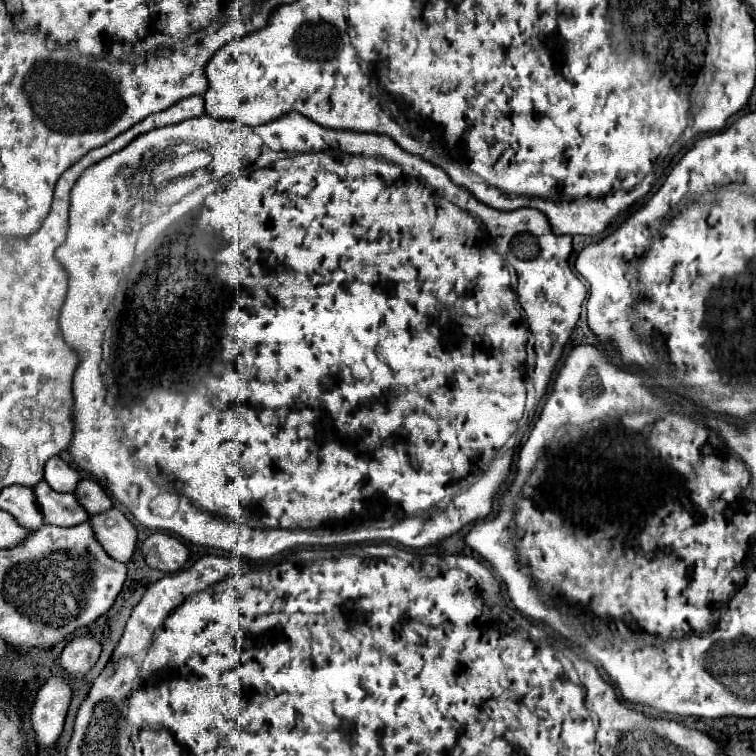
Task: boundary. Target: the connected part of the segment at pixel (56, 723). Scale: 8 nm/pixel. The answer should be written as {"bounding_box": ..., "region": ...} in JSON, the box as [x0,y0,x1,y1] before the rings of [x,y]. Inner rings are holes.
{"bounding_box":[32,677,72,747],"region":[[[52,677],[38,691],[32,707],[32,729],[42,747],[52,747],[64,729],[64,719],[72,699],[72,689],[64,677]]]}

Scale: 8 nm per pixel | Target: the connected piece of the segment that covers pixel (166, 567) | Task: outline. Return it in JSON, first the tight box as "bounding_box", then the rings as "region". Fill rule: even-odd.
{"bounding_box":[140,533,188,573],"region":[[[166,533],[148,535],[140,549],[142,549],[144,561],[152,569],[158,569],[164,573],[178,571],[188,559],[186,545],[182,541],[178,541],[176,537],[166,535]]]}

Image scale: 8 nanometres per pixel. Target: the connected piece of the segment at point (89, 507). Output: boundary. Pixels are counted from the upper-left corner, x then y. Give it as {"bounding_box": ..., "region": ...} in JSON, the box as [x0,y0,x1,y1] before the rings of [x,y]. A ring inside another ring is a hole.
{"bounding_box":[74,479,112,513],"region":[[[82,479],[76,485],[74,495],[78,497],[80,505],[88,511],[88,513],[102,513],[108,511],[112,507],[110,497],[106,495],[106,491],[94,481],[94,479]]]}

